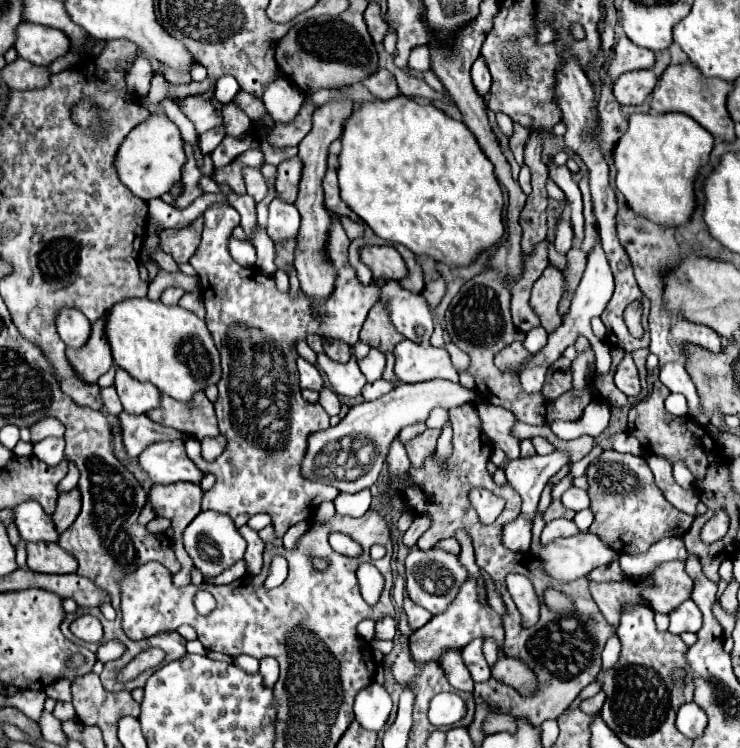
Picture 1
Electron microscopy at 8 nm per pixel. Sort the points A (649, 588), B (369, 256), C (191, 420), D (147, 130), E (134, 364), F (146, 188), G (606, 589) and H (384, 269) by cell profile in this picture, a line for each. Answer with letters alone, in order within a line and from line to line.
A G
B H
C
D F
E

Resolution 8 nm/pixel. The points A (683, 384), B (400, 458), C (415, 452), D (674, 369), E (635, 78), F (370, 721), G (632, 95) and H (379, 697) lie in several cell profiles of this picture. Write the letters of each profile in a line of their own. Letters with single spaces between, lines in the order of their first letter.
A D
B
C
E G
F H

